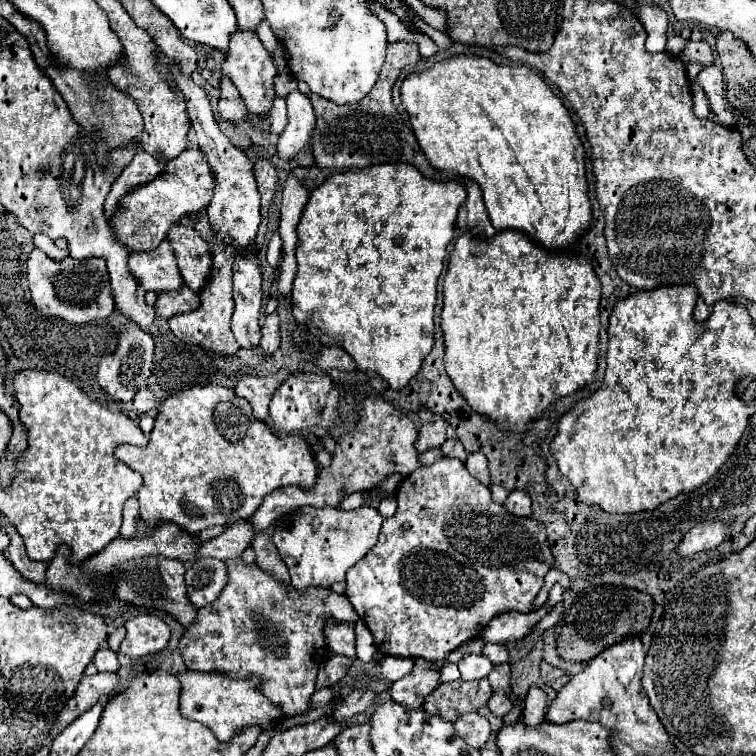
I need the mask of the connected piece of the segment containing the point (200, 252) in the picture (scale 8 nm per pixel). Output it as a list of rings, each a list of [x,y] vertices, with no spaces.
[[[182,224],[172,228],[168,240],[174,248],[184,284],[194,292],[200,292],[212,272],[212,246],[204,242],[194,228],[186,228]]]

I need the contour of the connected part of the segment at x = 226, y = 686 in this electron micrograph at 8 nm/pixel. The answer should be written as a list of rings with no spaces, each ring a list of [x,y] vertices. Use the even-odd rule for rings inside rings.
[[[182,672],[176,674],[182,684],[180,710],[186,718],[206,724],[218,740],[230,740],[234,732],[246,726],[260,726],[262,730],[274,728],[278,724],[278,714],[274,714],[274,706],[264,698],[258,690],[256,678],[246,680],[228,680],[220,674],[204,674],[204,672]]]

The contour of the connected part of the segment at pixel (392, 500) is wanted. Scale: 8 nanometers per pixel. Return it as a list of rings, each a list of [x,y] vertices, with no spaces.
[[[390,496],[390,498],[384,498],[380,504],[378,504],[378,512],[384,516],[384,518],[388,518],[388,516],[394,516],[394,512],[396,512],[396,508],[398,508],[398,502],[396,502],[396,496]]]

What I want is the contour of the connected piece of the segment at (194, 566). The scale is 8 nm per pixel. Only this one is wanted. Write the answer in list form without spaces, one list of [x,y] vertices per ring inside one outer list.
[[[200,558],[192,562],[186,570],[186,588],[188,600],[194,608],[202,608],[216,600],[226,582],[226,568],[222,560]]]

